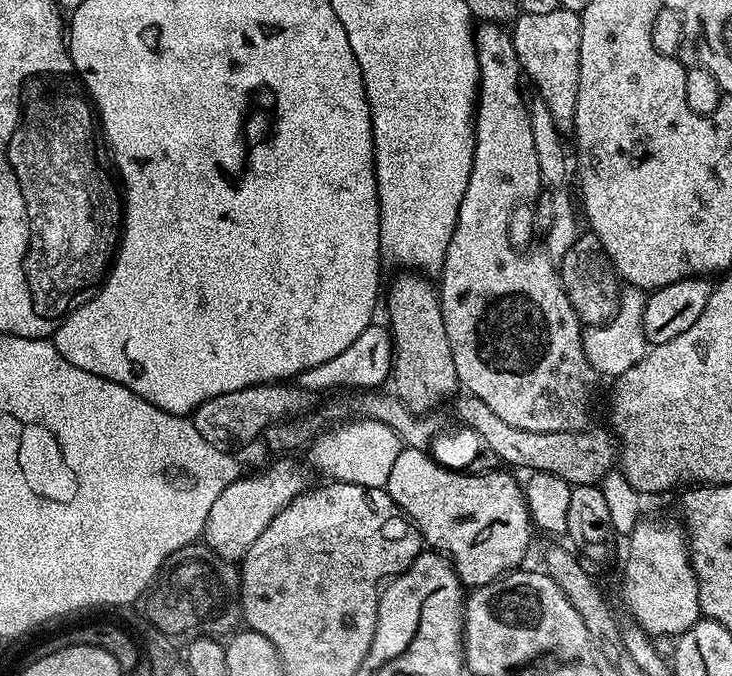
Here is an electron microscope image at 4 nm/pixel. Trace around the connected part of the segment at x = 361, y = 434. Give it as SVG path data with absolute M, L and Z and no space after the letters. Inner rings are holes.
M352 418L349 424L339 424L332 426L337 428L322 433L320 437L317 435L311 441L312 460L317 470L329 476L326 478L332 482L384 488L390 478L390 470L394 467L394 458L398 458L402 447L398 434L394 434L390 426L382 426L382 422L363 418Z

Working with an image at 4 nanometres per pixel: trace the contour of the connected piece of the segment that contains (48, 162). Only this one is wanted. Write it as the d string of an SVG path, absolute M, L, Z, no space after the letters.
M46 78L33 79L27 85L22 96L19 123L24 132L16 136L16 144L11 144L11 148L16 172L20 172L20 180L24 180L24 189L28 192L28 208L32 208L34 238L32 256L28 260L28 276L31 277L33 292L36 292L36 308L40 308L41 313L60 318L69 311L70 305L77 299L75 296L83 288L90 287L92 283L95 285L109 271L117 247L112 240L112 228L122 228L122 196L112 193L108 175L104 168L100 168L100 160L96 160L93 105L83 95L72 98L68 104L60 102L58 92L54 96L58 98L48 96Z

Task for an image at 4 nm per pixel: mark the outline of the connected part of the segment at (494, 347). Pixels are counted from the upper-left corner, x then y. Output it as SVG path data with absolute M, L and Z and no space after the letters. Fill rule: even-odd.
M484 22L475 29L474 35L476 37L476 57L480 67L480 91L476 97L476 114L474 117L476 145L474 146L470 178L466 182L466 194L462 194L462 206L458 206L458 222L454 226L450 246L446 250L444 267L438 273L442 318L446 322L446 338L450 338L450 350L454 354L454 370L458 374L463 391L477 396L482 402L486 402L486 406L499 418L502 418L503 423L509 423L510 426L517 427L519 430L534 431L538 434L582 432L589 427L588 415L592 412L592 395L596 392L598 373L587 360L580 316L574 310L574 306L566 294L564 283L560 280L560 273L553 258L543 251L540 251L541 253L530 252L531 250L520 251L508 237L508 223L510 222L511 212L520 205L531 205L533 203L532 199L539 194L540 190L542 191L529 105L526 103L526 97L524 98L523 94L520 93L520 80L522 81L520 59L514 50L511 31L505 25Z

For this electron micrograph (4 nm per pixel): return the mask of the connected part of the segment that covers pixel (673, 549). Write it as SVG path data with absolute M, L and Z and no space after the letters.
M641 519L627 537L628 557L624 560L624 604L630 615L636 619L640 628L645 628L647 635L652 638L681 636L690 626L701 619L702 613L698 602L698 586L696 575L692 569L690 555L690 540L685 529L680 528L672 520Z

